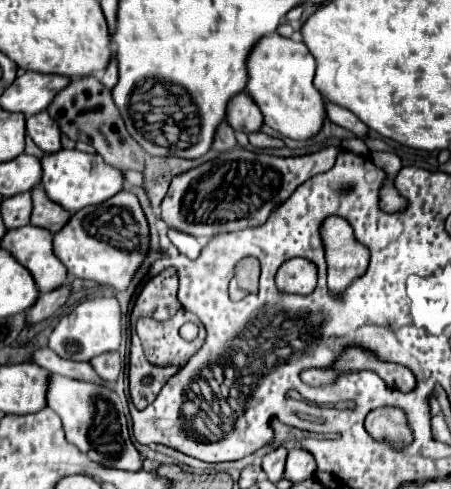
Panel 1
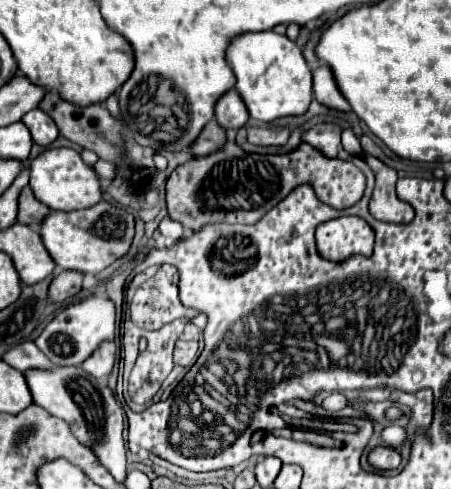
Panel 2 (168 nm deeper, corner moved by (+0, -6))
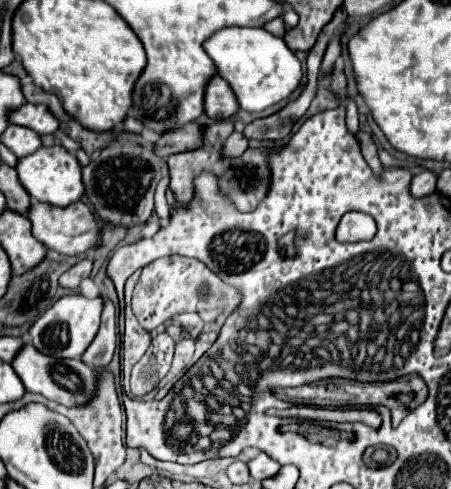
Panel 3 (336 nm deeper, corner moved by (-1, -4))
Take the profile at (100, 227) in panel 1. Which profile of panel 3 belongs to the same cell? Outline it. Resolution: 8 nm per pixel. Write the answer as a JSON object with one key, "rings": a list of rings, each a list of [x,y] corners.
{"rings":[[[33,201],[29,211],[27,211],[27,217],[29,217],[31,225],[33,225],[33,235],[47,249],[53,249],[53,251],[63,253],[63,255],[85,253],[85,251],[93,249],[97,245],[97,241],[99,241],[101,225],[99,225],[95,215],[89,211],[89,207],[83,201],[75,201],[75,203],[67,205],[67,207],[55,207],[55,205],[49,205],[49,203]]]}

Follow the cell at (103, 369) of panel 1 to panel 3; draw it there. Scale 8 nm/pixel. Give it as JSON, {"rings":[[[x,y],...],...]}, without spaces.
{"rings":[[[103,297],[105,307],[103,307],[103,315],[101,315],[101,327],[97,337],[93,339],[93,343],[87,347],[87,351],[83,353],[83,361],[91,367],[103,369],[105,365],[109,365],[115,347],[117,347],[117,313],[115,313],[115,305]]]}

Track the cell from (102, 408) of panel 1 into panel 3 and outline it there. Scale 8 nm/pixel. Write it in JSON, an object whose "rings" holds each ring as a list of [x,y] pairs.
{"rings":[[[25,343],[15,359],[11,361],[11,367],[23,381],[25,389],[31,393],[41,393],[47,399],[59,401],[67,407],[71,405],[83,405],[83,401],[91,399],[91,393],[95,391],[95,369],[85,365],[81,359],[55,359],[49,355],[39,353],[31,343]]]}

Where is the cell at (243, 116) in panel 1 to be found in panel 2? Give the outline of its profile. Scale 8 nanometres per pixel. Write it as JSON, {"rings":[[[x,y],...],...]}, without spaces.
{"rings":[[[232,89],[216,103],[216,121],[224,129],[242,129],[248,123],[250,115],[246,111],[246,105],[242,103],[242,97]]]}

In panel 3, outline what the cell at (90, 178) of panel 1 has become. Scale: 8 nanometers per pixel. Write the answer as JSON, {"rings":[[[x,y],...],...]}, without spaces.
{"rings":[[[59,145],[53,147],[41,147],[37,149],[33,155],[21,157],[17,161],[17,175],[21,185],[27,189],[27,193],[43,203],[51,203],[51,205],[59,205],[65,207],[69,203],[75,203],[81,199],[83,195],[83,183],[81,183],[81,165],[75,159],[75,155],[71,155],[69,151],[65,151]]]}

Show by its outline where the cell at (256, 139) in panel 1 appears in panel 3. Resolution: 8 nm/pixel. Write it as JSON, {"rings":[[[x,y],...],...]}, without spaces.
{"rings":[[[339,9],[339,13],[335,13],[335,17],[333,17],[333,19],[323,27],[323,31],[319,33],[319,39],[317,39],[315,47],[309,51],[309,57],[307,57],[307,71],[309,71],[309,79],[307,79],[307,85],[305,85],[305,87],[303,87],[303,91],[301,91],[301,95],[299,95],[295,101],[289,101],[281,111],[277,111],[277,113],[269,115],[269,117],[263,117],[263,119],[255,119],[253,123],[249,123],[249,125],[245,127],[245,131],[243,131],[243,135],[245,135],[247,139],[259,139],[259,141],[269,139],[269,141],[277,141],[277,139],[283,139],[283,137],[287,137],[287,135],[291,133],[293,123],[295,123],[299,117],[303,117],[303,115],[305,115],[305,111],[309,109],[309,105],[311,105],[311,101],[313,101],[313,97],[315,97],[315,93],[317,93],[317,85],[319,85],[319,69],[321,69],[321,61],[323,61],[323,55],[325,55],[327,43],[331,41],[331,37],[335,35],[335,31],[345,23],[345,19],[347,19],[345,9]]]}

